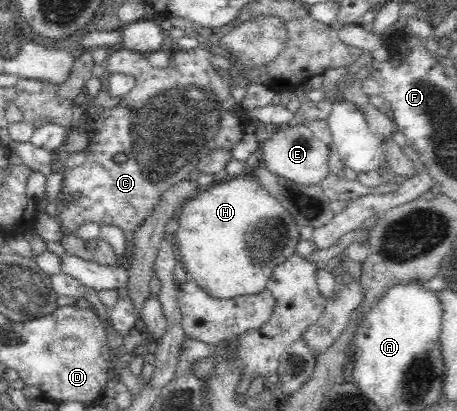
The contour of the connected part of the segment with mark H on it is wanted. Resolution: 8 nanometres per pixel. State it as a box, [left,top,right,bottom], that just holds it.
[176,173,301,299]

